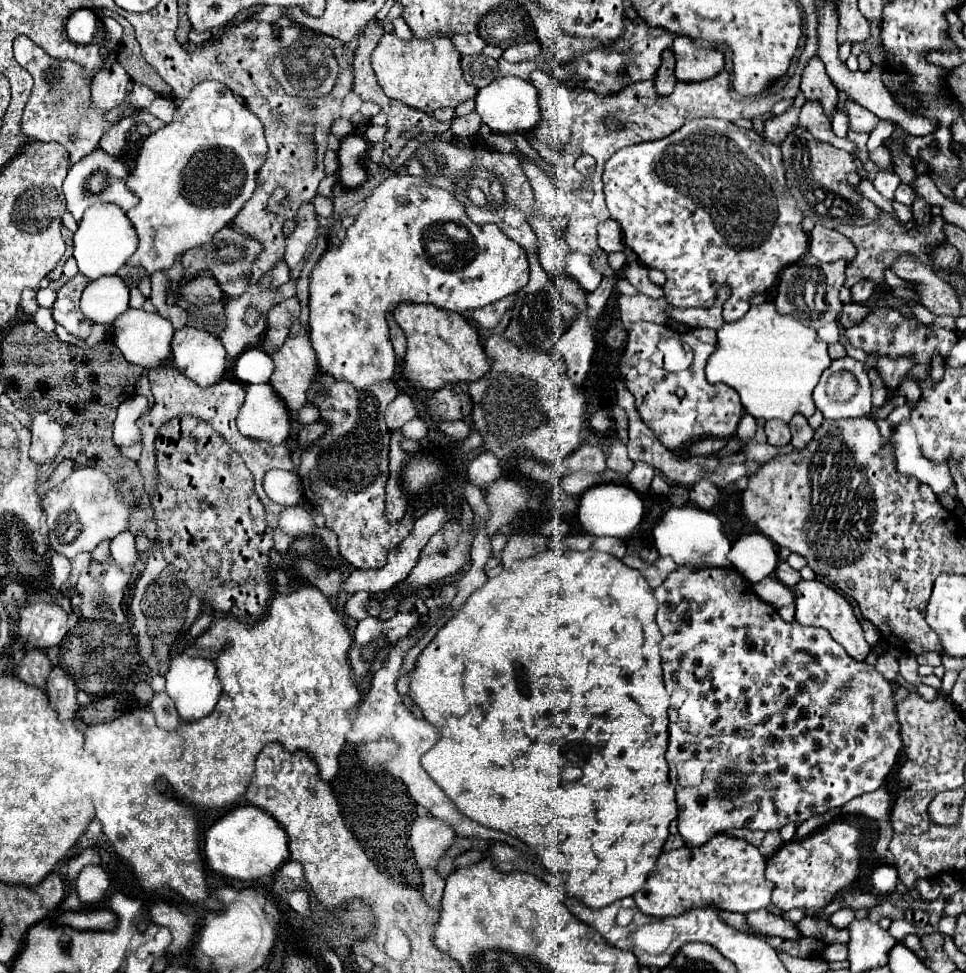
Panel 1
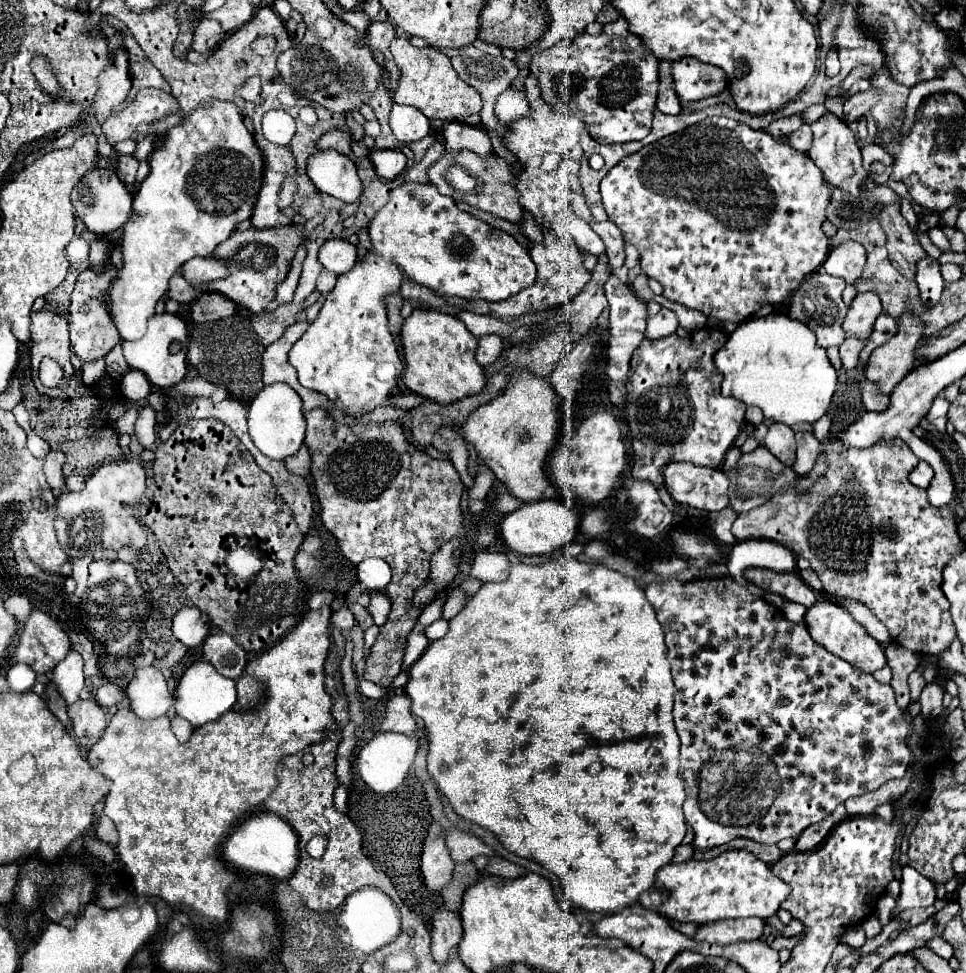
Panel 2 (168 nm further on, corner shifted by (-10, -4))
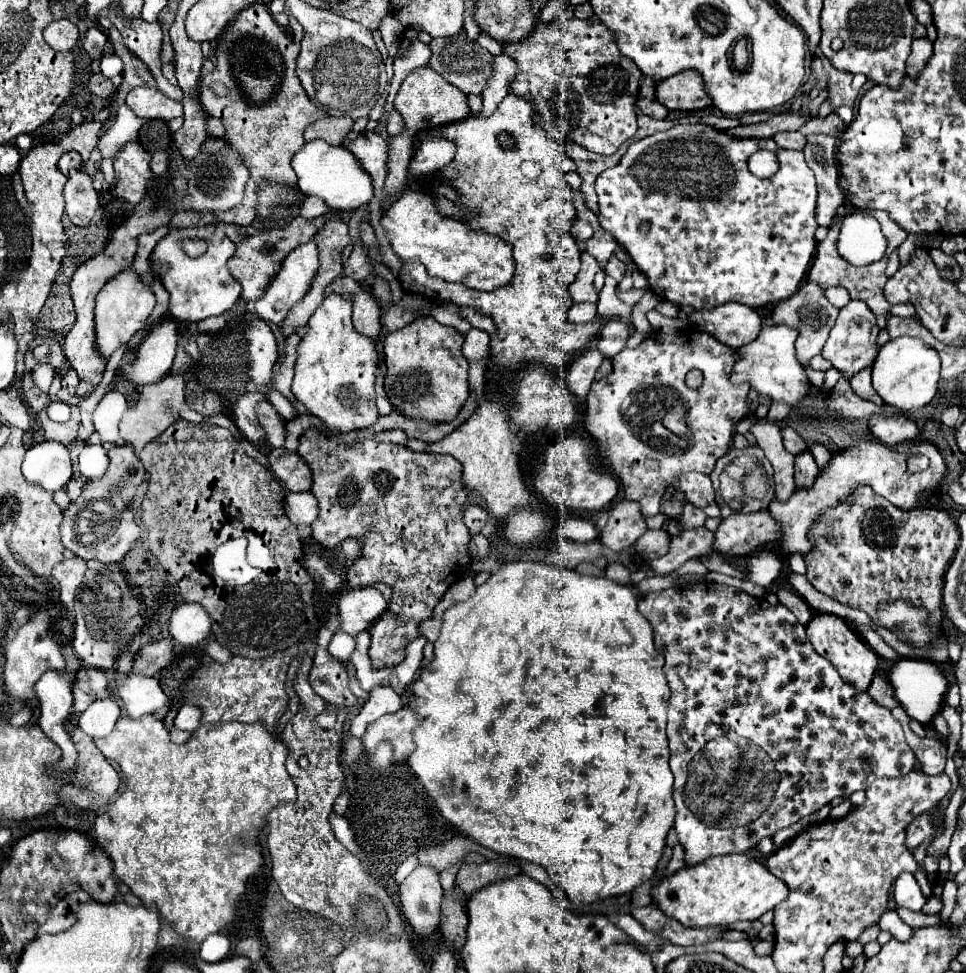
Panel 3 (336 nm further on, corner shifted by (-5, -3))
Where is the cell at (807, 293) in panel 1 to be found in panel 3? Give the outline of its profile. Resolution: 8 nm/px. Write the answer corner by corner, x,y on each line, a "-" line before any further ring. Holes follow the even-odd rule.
807,281
793,297
789,297
787,301
781,301
775,305
771,321
773,325
791,325
799,331
799,337
795,341
795,349
797,349
797,359
803,361
803,369
809,369
809,361
821,353
827,335
831,331
831,327
835,325
835,319
839,315
839,309
835,309
823,295
823,289
817,283

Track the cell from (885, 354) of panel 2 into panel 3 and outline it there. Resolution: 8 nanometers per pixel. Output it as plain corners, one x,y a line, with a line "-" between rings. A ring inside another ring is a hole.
863,369
863,373
855,375
849,383
851,383
853,393
859,395
861,399
871,401
871,403
875,403
875,405
883,405
881,397
879,397
879,395
875,393
875,389
871,387
871,371
869,371
869,369

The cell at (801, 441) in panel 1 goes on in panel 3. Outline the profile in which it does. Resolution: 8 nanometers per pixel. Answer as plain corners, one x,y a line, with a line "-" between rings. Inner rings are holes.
803,451
795,457
795,485
799,489
809,489
817,477
817,465
809,451

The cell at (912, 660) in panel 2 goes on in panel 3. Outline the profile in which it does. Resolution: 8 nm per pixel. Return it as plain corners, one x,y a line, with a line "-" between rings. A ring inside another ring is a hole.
899,707
893,709
893,715
901,721
907,745
915,751
915,755
917,755
923,771
931,773
931,775
941,773
945,769
945,761
947,761
947,749
945,749
945,745
939,739
919,739
911,731
911,727
909,727
907,713
903,713

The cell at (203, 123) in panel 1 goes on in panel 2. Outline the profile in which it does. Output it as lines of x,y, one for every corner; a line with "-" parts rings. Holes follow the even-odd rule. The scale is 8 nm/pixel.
206,100
182,122
164,134
164,142
150,158
150,172
134,196
136,218
124,226
122,234
122,270
118,272
110,290
110,314
122,340
136,340
144,336
146,320
154,314
156,302
166,294
168,280
180,270
184,262
194,256
210,256
214,248
224,242
240,222
248,220
262,186
264,152
256,144
254,134
246,128
242,114
234,102

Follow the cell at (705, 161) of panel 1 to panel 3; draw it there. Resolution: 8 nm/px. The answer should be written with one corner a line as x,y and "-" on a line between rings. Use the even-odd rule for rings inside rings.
679,123
669,131
663,133
655,133
651,137
645,137
641,141
633,141
627,149
627,153
623,155
623,159
619,161
619,165
605,169
599,177
597,177
597,197
599,197
599,223
603,229
611,231
617,237
617,243
625,247
625,251
629,253
629,257
633,259
633,263
639,267
641,273
645,273
651,291
663,299
669,301
673,305
689,305
693,309
711,309
729,301
735,303
743,303
747,307
763,307
767,303
779,303
787,297
791,297
791,293
795,293
801,285
803,275
809,269
809,263
813,259
815,253
815,239
813,233
817,229
815,225
815,197
817,197
817,185
815,185
815,177
811,173
811,169
807,167
803,153
801,151
787,151
775,145
773,139
731,139
727,137
727,133
717,131
709,125
687,125
687,123
-
757,149
775,149
777,157
779,157
779,171
769,177
769,179
759,179
755,175
751,175
751,171
747,169
747,159
751,157
753,151
-
649,223
649,231
643,233
641,225

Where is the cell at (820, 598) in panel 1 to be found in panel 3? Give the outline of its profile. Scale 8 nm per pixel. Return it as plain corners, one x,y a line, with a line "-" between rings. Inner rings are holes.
815,615
811,619
811,623
807,625
807,635
809,641
813,645
813,649
823,655
825,659
829,659
833,663
833,667
837,669
837,673
841,675
841,679
849,685
853,685
857,691
867,691
867,687
873,681
873,675
877,671
877,663
879,657
875,655
875,651
857,637
857,633
841,619
835,615

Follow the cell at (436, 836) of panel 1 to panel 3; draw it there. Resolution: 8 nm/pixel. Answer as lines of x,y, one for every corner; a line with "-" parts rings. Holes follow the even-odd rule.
417,867
399,887
401,911
419,939
427,939
439,927
443,889
439,873
431,867

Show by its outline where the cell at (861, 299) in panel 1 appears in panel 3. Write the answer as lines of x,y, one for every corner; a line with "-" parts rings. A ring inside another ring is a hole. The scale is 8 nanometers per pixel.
849,301
837,317
835,327
829,333
829,339
823,347
823,357
827,361
831,361
831,365
841,371
841,375
845,379
851,379
855,373
859,373
861,369
867,369
873,365
873,361
877,359
879,347
877,347
877,319
871,313
871,309
867,309
867,305
863,305
863,301

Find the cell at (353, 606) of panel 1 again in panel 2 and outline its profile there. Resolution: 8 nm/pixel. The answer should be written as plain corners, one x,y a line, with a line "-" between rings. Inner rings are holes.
342,606
340,610
336,610
334,614
332,614
332,626
334,628
340,628
340,630
350,630
354,624
356,624
356,620
354,620
354,614
346,608
346,606

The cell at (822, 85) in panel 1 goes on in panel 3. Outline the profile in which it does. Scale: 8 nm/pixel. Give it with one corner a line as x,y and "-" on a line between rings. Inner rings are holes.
809,135
803,147
807,165
813,169
817,179
817,209
815,219
821,227
829,227
837,207
845,203
845,193
839,185
837,167
837,139
829,135

